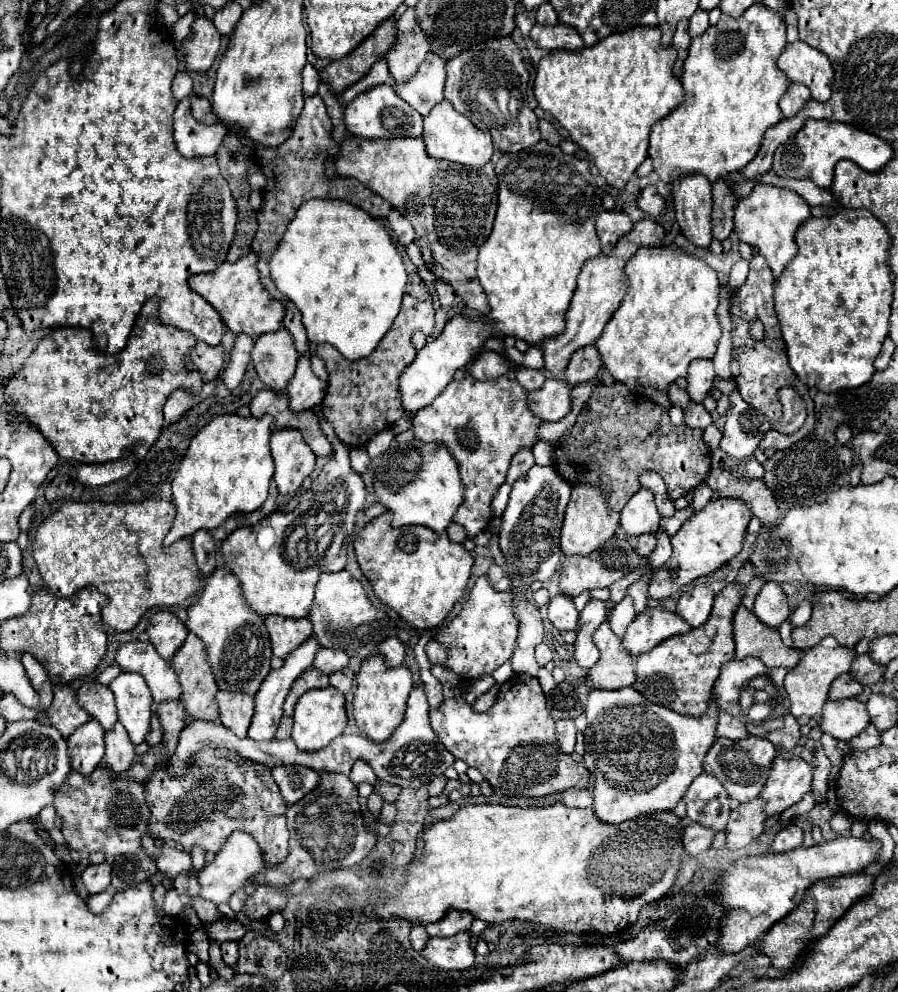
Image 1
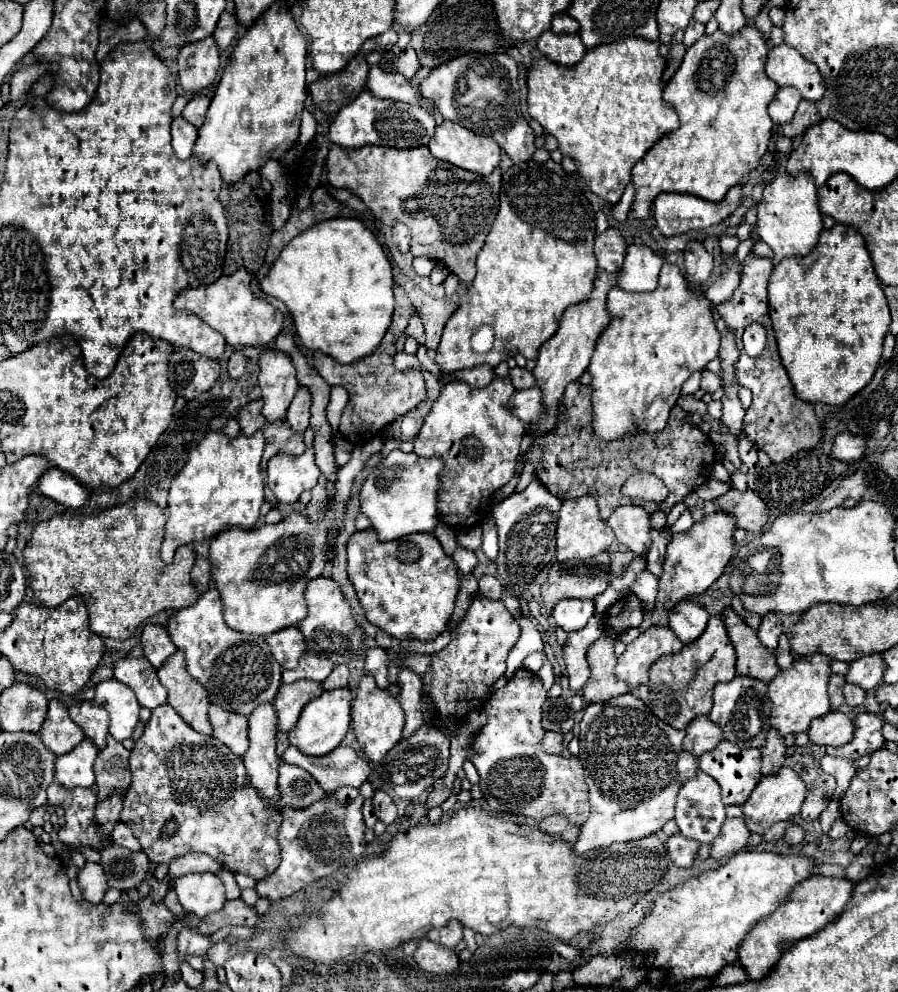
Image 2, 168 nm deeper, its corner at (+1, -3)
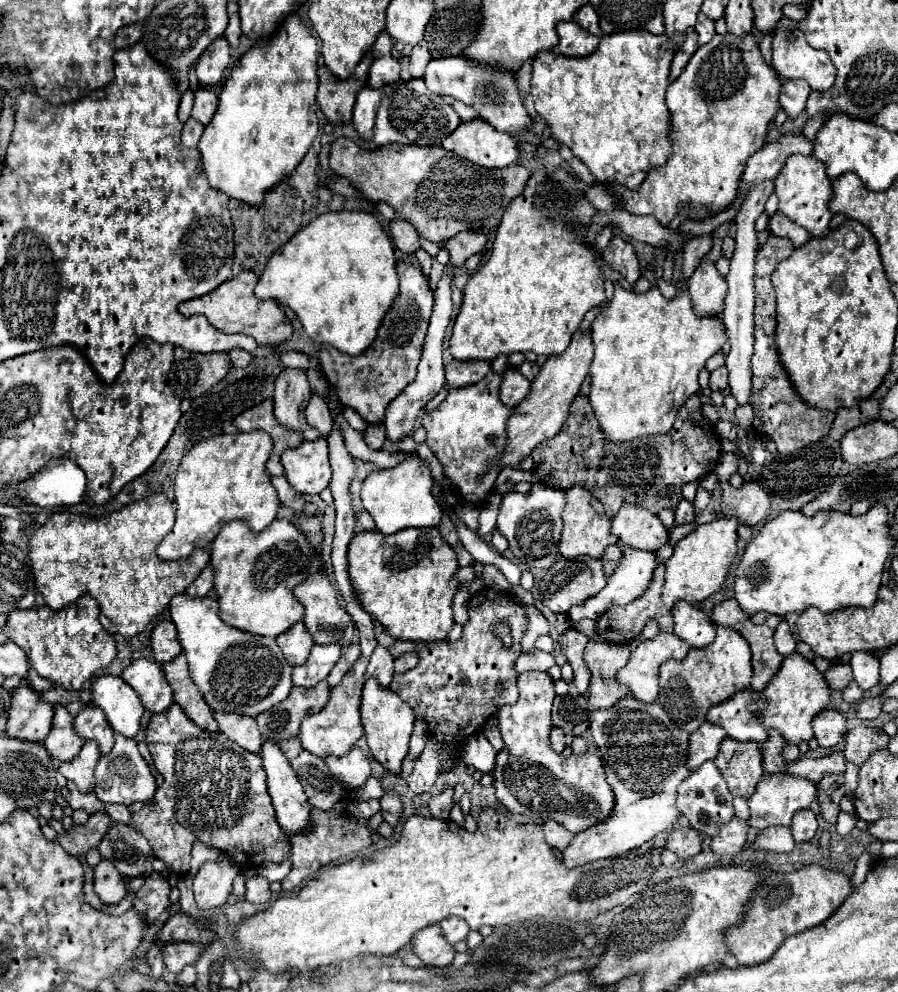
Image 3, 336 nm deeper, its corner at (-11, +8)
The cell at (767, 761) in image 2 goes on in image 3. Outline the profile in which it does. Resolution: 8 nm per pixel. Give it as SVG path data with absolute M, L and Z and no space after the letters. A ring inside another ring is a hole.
M770 729L768 739L764 743L760 743L760 751L764 753L764 773L766 775L782 773L782 769L786 769L786 759L782 757L784 745L786 743L780 737L780 733L776 733L776 729Z

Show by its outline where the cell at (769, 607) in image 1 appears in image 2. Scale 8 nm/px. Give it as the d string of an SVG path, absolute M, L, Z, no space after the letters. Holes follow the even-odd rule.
M768 614L762 618L762 624L758 628L758 638L762 640L762 644L770 650L776 650L778 646L778 636L782 632L782 622L776 614Z

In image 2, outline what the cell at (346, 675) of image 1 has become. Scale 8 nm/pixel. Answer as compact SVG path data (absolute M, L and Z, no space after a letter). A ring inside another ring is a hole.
M336 666L336 668L332 670L332 674L322 682L322 686L324 686L324 690L346 688L346 686L348 686L348 676L350 676L348 666Z

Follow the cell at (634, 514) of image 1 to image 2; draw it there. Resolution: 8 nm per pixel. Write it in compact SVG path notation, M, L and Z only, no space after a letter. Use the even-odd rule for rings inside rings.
M636 504L618 506L612 516L608 518L608 526L614 530L620 544L636 554L646 554L652 540L650 540L650 514Z

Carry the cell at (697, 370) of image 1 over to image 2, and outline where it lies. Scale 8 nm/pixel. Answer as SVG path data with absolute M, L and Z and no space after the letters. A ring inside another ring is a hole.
M704 370L702 372L702 382L700 382L700 388L704 390L704 392L716 392L716 388L720 386L722 382L720 382L720 378L716 376L716 374L712 374L710 370Z

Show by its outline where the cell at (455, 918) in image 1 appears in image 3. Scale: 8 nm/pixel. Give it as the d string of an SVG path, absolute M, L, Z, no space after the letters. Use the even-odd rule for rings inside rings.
M448 917L448 919L444 919L442 923L440 923L440 927L442 927L442 933L444 933L444 939L450 943L450 945L454 945L454 943L458 943L458 941L464 941L466 939L466 935L468 935L468 925L466 925L466 921L460 921L458 917Z

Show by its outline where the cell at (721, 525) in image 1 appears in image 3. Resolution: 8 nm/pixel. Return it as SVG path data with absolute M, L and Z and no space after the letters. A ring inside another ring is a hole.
M716 517L714 521L696 527L690 535L686 535L682 541L678 541L674 545L674 555L658 567L644 597L640 597L624 607L612 605L612 607L608 607L608 611L604 611L598 617L596 631L598 631L600 639L614 643L614 645L630 643L632 639L636 639L642 633L648 619L654 619L658 623L660 631L672 631L670 609L676 601L682 599L682 601L696 605L696 603L702 603L704 599L708 599L710 595L714 595L722 587L724 577L736 557L736 539L738 539L736 527L738 527L736 517L730 517L730 519Z

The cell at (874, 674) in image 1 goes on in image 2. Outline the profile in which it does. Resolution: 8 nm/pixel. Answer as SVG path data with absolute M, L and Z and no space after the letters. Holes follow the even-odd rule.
M844 684L844 696L846 696L846 704L848 706L860 706L864 702L864 696L866 692L862 688L856 688L856 684Z

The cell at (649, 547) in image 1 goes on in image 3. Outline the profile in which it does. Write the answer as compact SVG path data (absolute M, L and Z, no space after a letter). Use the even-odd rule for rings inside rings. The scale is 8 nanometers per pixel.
M610 545L610 547L606 549L602 561L604 561L604 573L608 573L608 569L614 571L616 565L618 565L618 561L620 561L620 547L618 547L618 545Z

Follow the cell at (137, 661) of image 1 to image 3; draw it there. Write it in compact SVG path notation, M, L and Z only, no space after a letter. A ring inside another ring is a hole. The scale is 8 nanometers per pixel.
M138 659L138 661L130 663L124 669L122 679L136 691L144 709L150 711L150 715L164 713L174 703L172 689L164 681L162 667L156 661Z

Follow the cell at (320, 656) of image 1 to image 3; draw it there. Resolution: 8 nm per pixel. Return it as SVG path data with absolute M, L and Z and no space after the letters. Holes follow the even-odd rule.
M314 645L308 661L300 667L294 667L292 683L304 689L316 687L322 679L328 677L338 659L340 659L340 645Z

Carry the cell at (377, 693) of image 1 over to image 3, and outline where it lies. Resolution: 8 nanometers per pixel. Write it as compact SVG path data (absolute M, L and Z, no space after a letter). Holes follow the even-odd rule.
M366 679L362 687L362 701L360 701L360 717L364 727L366 743L372 751L372 757L390 773L398 775L402 773L402 759L408 753L408 741L414 727L414 713L410 705L404 705L404 701L390 689L384 689L376 683L376 679Z

